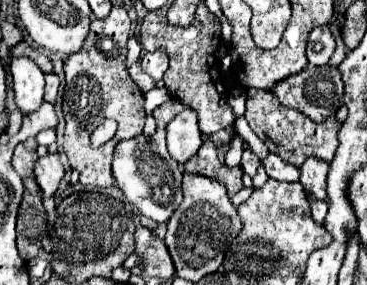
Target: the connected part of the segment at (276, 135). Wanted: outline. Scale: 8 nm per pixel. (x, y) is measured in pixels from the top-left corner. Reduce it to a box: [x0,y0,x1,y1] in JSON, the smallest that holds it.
[245,89,341,167]

